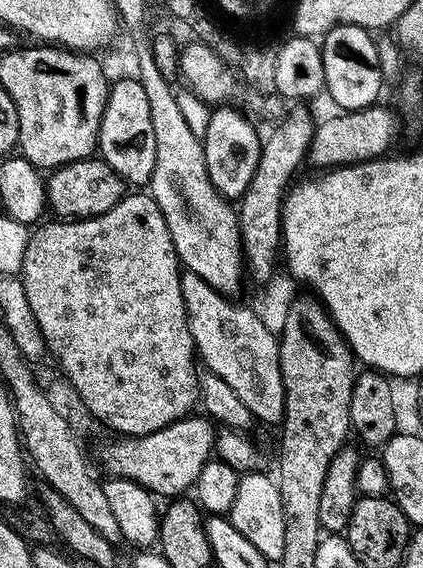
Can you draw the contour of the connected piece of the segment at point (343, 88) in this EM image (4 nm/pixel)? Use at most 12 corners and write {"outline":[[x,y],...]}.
{"outline":[[341,23],[321,42],[325,90],[344,111],[384,89],[373,34]]}

